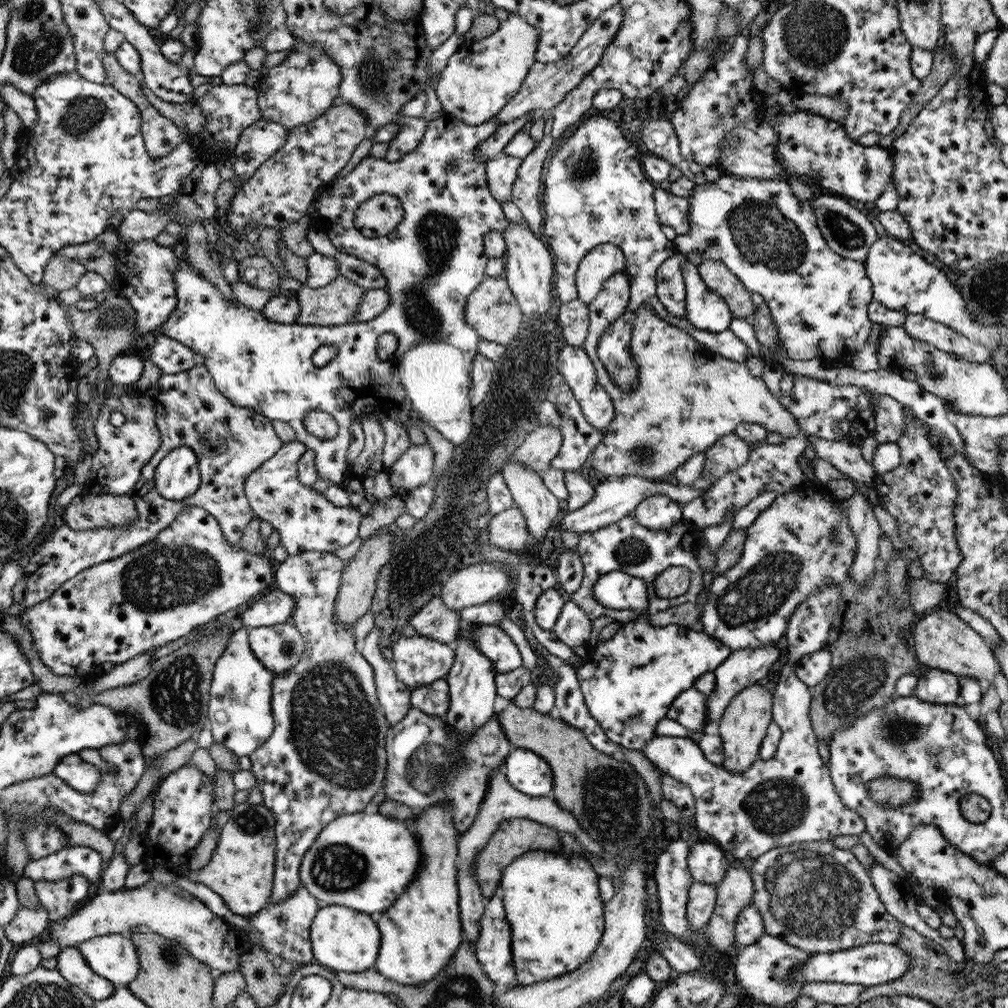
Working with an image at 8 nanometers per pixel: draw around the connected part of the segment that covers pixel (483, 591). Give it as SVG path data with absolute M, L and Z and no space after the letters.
M482 563L464 568L448 577L440 590L440 598L444 604L454 612L460 614L464 607L488 603L494 596L498 596L510 588L510 575L504 567L496 564Z

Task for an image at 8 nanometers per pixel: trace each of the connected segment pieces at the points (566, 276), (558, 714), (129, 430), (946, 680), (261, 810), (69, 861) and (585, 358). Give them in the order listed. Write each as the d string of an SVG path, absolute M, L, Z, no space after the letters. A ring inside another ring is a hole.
M603 114L582 120L575 128L572 128L565 137L556 144L554 153L552 152L547 162L546 174L544 174L544 187L542 208L544 221L542 223L543 239L548 244L551 252L554 253L553 260L553 281L554 288L558 292L561 302L570 302L577 299L576 271L579 262L583 260L595 246L604 243L612 243L619 246L625 254L625 268L629 276L630 285L630 306L626 307L623 315L612 322L598 338L596 353L604 363L611 379L621 390L626 392L639 383L639 366L633 359L631 353L631 338L633 338L633 328L635 318L637 318L638 308L642 304L647 304L660 320L682 329L687 332L698 344L705 346L708 350L716 352L728 360L734 362L745 362L751 356L750 348L734 335L730 329L711 333L696 328L684 316L672 316L666 307L660 302L657 295L656 273L664 261L677 252L675 242L668 240L662 232L662 225L655 211L655 200L653 192L656 190L652 181L645 175L640 162L634 162L638 156L636 144L632 144L628 138L624 138L620 127L616 122Z
M528 627L525 629L522 628L526 638L532 650L537 655L543 655L545 658L545 662L548 664L548 668L559 676L559 683L556 685L556 693L555 693L555 701L554 708L551 709L551 717L558 718L559 720L563 720L568 724L571 724L574 728L581 730L588 739L588 742L598 751L609 754L612 758L616 760L626 760L622 753L622 748L618 743L612 742L608 735L603 731L603 727L601 724L590 715L590 711L588 711L587 705L585 703L584 694L582 694L579 680L576 674L575 668L572 664L565 664L562 659L556 657L554 654L550 653L547 649L542 647L542 644L538 643L534 635L532 635L532 630Z
M115 390L102 400L101 411L94 424L98 450L91 456L92 465L85 482L86 494L123 496L134 490L145 465L150 463L161 447L161 430L158 429L156 418L156 405L148 398L142 398L142 395L136 394L131 397L124 394L124 391ZM114 410L126 415L126 420L120 428L110 424L109 417Z
M930 669L918 679L915 696L924 702L955 704L960 701L961 681L958 676Z
M248 801L236 803L232 810L227 813L226 823L222 827L221 835L209 863L199 870L184 870L180 877L205 884L222 897L232 913L246 918L251 917L269 903L273 880L276 878L274 874L274 848L277 848L277 836L274 836L274 824L277 824L277 820L266 805L250 804Z
M68 846L44 858L30 860L23 876L33 881L56 881L80 874L92 882L93 893L98 894L106 891L101 888L102 862L103 856L96 849Z
M564 345L558 355L558 370L579 402L582 414L592 427L606 429L614 420L613 400L598 384L594 363L583 348Z

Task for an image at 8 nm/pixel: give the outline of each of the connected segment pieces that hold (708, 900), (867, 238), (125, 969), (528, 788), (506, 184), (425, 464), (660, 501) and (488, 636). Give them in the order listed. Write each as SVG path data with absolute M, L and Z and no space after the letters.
M698 881L692 883L686 904L686 918L690 922L692 932L698 932L698 930L706 927L716 907L716 901L717 885L704 884Z
M828 192L815 195L813 213L818 219L818 229L822 232L829 248L843 257L864 263L870 247L880 238L862 208L842 196Z
M108 934L90 938L77 950L86 958L90 969L114 986L127 986L141 971L138 946L132 936Z
M512 748L506 757L504 770L508 782L520 792L536 798L552 796L552 769L535 752Z
M502 152L485 162L487 183L492 196L500 203L511 200L512 189L523 159Z
M429 442L414 444L389 468L388 478L395 494L402 498L406 492L426 485L432 478L434 452Z
M654 495L642 500L632 515L650 530L666 530L682 520L682 507L667 495Z
M464 623L459 636L471 638L478 650L494 663L497 674L522 667L522 656L518 647L498 625Z

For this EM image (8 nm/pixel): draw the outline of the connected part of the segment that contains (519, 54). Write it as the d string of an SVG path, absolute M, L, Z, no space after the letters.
M510 14L507 20L501 21L496 32L478 42L465 41L463 45L447 60L436 84L435 92L446 116L464 122L470 126L478 126L495 116L514 99L521 90L521 85L530 67L537 61L535 52L538 46L539 33L526 19Z

